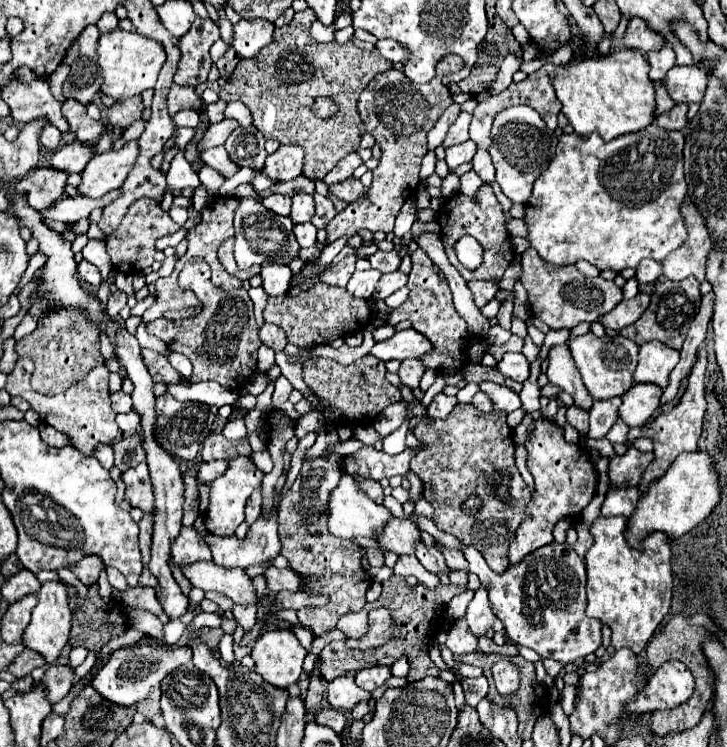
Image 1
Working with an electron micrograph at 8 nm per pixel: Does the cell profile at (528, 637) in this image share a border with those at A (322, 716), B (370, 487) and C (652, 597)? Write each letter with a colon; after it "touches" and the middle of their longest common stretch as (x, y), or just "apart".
A: apart
B: apart
C: touches (586, 596)

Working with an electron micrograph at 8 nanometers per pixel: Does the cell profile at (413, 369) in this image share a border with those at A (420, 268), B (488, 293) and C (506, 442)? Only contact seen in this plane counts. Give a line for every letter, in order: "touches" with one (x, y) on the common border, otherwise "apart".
A: touches (422, 363)
B: apart
C: apart

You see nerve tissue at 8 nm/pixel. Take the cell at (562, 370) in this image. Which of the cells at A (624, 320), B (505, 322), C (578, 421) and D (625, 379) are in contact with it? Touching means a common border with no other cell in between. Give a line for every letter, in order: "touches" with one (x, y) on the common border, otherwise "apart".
A: apart
B: apart
C: touches (581, 408)
D: touches (580, 374)

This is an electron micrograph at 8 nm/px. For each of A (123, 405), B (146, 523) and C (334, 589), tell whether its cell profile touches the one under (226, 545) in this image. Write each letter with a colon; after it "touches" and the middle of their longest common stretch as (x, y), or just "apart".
A: apart
B: apart
C: touches (278, 535)

